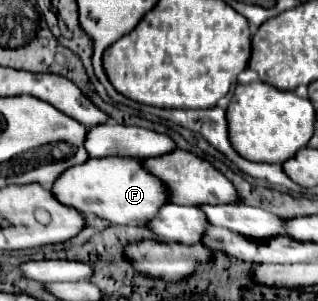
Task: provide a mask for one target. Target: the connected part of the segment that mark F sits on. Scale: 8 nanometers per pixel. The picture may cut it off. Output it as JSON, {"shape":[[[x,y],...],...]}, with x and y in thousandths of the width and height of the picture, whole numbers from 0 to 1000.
{"shape":[[[333,518],[277,525],[264,545],[220,551],[170,598],[157,631],[189,678],[220,684],[252,711],[296,711],[365,744],[447,744],[484,724],[497,684],[528,671],[516,631],[503,625],[509,618],[491,605],[491,591],[472,585],[453,551],[440,551],[440,532],[396,518]]]}

